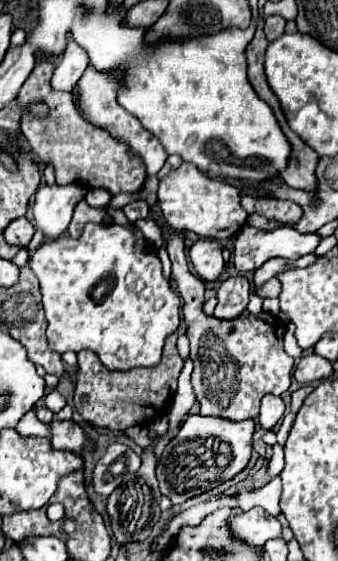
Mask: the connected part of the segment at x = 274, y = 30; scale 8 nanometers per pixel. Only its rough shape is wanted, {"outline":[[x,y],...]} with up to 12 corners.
{"outline":[[265,16],[265,36],[269,42],[285,32],[285,18]]}

